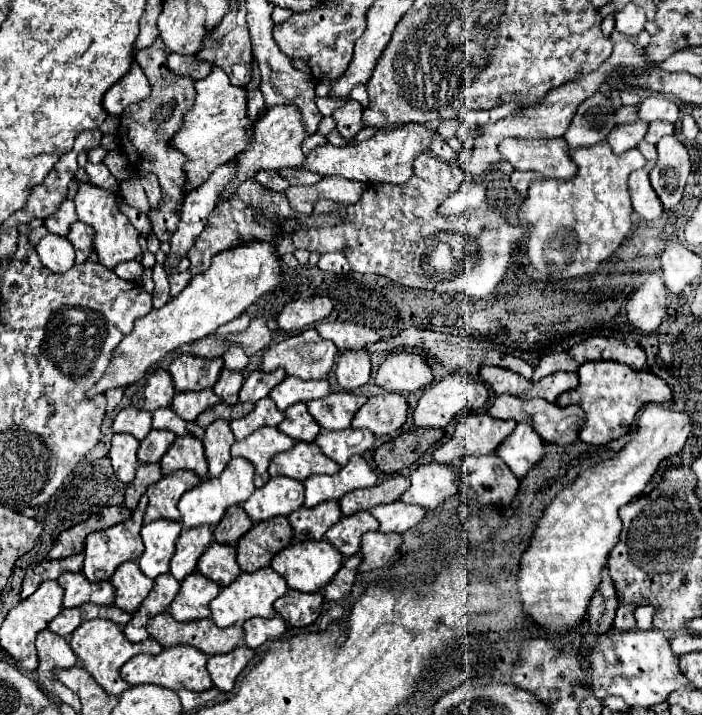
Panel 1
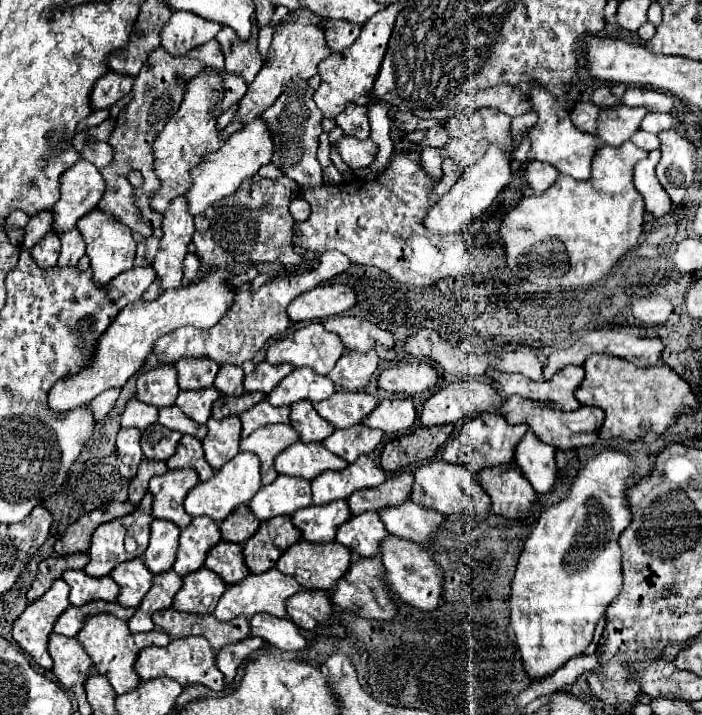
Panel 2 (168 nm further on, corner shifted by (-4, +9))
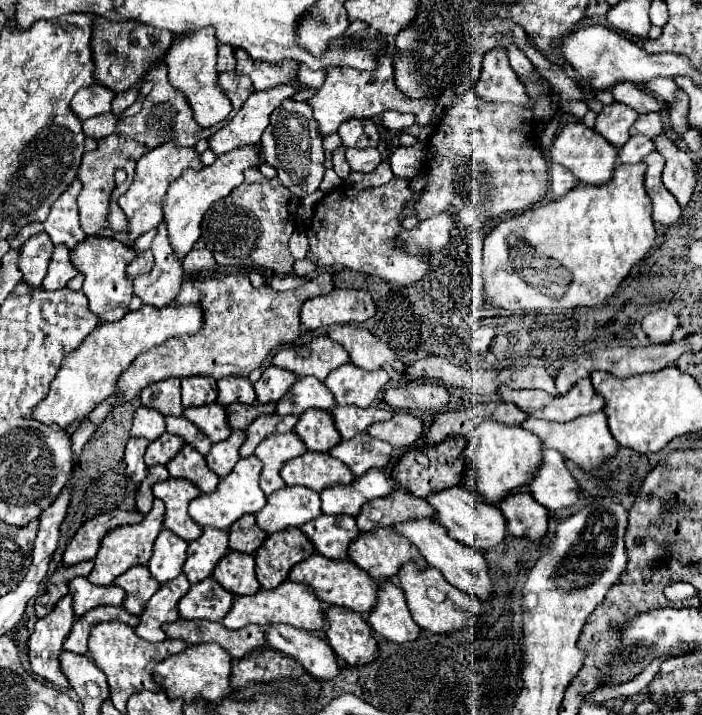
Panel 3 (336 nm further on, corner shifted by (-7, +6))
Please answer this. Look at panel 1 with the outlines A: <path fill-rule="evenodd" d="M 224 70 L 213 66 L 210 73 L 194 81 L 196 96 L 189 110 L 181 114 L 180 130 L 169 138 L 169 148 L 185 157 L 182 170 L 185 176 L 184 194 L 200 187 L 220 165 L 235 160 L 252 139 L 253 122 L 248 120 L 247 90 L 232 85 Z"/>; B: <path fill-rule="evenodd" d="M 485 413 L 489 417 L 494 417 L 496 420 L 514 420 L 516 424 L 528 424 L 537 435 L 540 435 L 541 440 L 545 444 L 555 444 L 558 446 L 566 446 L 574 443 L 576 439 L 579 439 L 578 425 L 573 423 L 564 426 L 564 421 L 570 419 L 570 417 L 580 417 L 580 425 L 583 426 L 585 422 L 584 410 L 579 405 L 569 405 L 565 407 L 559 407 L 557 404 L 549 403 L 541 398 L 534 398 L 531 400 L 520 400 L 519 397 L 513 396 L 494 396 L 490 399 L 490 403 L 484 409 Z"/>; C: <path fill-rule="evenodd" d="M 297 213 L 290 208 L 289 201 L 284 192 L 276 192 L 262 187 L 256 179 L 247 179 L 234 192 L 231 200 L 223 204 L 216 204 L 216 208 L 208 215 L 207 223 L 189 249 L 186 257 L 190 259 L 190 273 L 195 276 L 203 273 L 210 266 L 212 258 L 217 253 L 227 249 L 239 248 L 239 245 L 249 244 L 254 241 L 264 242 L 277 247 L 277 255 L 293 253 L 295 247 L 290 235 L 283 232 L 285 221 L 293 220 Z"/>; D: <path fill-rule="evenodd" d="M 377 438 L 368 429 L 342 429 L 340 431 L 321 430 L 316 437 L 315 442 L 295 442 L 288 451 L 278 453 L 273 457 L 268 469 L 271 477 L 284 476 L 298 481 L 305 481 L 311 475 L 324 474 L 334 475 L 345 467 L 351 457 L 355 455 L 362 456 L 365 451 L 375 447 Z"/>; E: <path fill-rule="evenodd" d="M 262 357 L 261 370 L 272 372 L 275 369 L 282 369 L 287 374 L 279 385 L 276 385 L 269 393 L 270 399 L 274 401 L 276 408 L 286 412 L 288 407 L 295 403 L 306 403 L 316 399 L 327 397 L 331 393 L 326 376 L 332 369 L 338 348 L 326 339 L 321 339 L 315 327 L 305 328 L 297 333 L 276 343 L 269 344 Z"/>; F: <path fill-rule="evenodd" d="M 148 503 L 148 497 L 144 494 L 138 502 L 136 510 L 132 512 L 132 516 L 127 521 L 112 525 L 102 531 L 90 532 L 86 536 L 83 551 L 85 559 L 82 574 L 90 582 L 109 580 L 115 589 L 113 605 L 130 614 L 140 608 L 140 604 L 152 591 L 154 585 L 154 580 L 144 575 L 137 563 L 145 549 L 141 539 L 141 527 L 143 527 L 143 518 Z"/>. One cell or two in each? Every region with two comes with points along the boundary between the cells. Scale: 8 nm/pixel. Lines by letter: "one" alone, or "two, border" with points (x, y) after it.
A: one
B: one
C: one
D: two, border (315, 442), (325, 456), (332, 458), (341, 466)
E: two, border (287, 376), (295, 375), (305, 379), (324, 380)
F: two, border (136, 560), (132, 559), (124, 562), (111, 575), (110, 579)

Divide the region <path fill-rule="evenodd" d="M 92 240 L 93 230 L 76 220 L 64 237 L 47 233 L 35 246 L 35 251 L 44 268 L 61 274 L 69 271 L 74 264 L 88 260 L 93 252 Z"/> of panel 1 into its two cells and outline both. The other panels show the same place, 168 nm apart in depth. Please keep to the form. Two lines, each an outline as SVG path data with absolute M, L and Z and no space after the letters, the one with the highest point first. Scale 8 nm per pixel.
M76 220L76 222L73 222L72 226L70 226L68 234L65 235L65 237L68 239L69 244L73 246L75 264L81 264L87 261L90 253L93 252L93 230L89 228L89 225Z
M47 233L35 246L35 251L44 268L50 269L53 273L66 273L74 267L75 252L65 236Z

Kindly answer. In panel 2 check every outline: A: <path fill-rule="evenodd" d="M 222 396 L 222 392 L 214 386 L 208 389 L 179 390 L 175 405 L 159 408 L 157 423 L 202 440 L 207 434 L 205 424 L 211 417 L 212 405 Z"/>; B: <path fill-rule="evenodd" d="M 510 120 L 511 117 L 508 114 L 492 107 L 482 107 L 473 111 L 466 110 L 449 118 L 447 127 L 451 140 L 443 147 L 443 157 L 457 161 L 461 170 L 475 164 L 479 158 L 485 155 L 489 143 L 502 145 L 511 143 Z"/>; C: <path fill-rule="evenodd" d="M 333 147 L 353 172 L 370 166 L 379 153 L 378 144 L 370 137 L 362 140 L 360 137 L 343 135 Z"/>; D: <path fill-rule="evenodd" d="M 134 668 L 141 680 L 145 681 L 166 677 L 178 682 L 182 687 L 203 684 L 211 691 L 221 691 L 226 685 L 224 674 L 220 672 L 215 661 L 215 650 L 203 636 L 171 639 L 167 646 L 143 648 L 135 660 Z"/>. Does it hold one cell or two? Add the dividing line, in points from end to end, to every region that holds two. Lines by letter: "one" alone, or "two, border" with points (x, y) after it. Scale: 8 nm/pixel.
A: two, border (175, 405), (189, 417), (204, 425)
B: one
C: one
D: one

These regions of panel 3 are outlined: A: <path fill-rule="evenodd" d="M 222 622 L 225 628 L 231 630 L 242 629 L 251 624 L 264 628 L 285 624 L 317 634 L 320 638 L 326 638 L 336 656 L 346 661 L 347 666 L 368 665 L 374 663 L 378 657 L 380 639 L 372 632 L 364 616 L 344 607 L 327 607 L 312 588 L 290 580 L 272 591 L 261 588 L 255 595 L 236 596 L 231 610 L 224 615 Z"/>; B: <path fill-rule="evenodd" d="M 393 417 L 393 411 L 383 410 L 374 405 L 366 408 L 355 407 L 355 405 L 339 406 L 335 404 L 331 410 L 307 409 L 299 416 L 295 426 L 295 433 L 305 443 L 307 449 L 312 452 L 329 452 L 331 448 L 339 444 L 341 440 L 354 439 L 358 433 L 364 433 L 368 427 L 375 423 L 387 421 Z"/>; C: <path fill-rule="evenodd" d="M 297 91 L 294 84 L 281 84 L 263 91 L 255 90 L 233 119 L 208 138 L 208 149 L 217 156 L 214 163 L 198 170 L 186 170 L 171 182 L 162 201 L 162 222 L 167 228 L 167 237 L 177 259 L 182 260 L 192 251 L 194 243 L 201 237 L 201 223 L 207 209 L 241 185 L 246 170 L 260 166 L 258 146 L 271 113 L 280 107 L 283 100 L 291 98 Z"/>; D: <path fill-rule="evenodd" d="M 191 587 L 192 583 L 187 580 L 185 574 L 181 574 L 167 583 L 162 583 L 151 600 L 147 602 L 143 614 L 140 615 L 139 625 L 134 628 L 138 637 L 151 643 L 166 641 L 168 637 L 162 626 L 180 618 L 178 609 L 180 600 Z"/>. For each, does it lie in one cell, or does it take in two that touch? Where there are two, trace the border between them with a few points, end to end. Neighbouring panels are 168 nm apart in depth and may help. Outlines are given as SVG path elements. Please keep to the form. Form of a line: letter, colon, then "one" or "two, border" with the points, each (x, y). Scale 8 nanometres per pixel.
A: two, border (327, 607), (324, 613), (327, 624), (325, 636)
B: two, border (330, 410), (329, 412), (341, 439)
C: two, border (258, 145), (256, 143), (247, 143), (217, 156)
D: one

